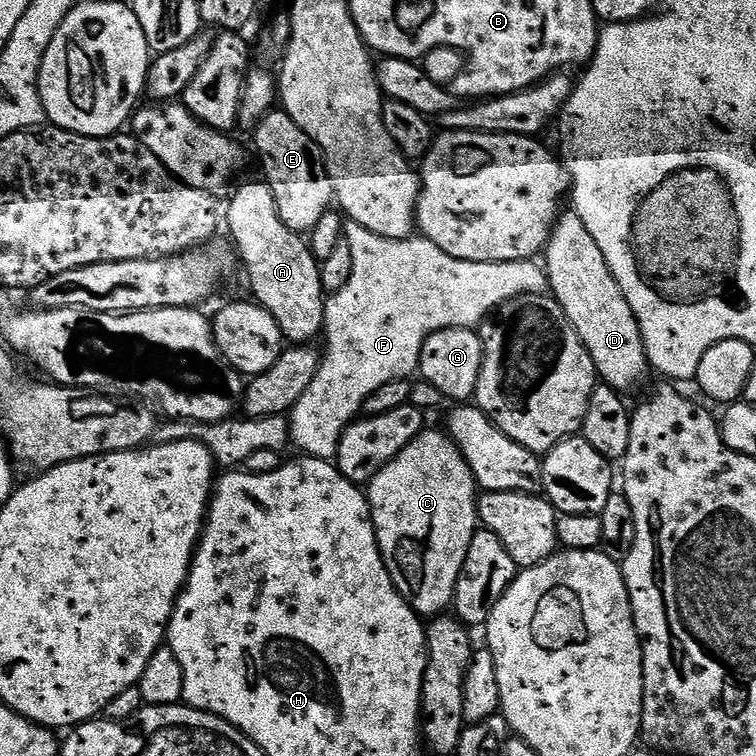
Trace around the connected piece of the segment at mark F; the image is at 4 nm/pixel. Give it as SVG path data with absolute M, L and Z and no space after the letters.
M353 220L345 223L343 239L350 246L350 254L354 254L354 274L350 274L350 282L346 282L342 290L331 293L324 301L322 340L328 343L328 349L323 349L320 369L314 382L310 382L310 390L298 398L288 416L291 447L301 448L304 456L319 460L335 457L341 434L361 415L367 396L380 386L386 386L386 382L409 379L411 372L419 369L422 346L430 334L447 328L475 329L508 300L534 296L538 292L536 272L522 260L501 264L466 262L450 258L446 250L425 240L423 235L391 240L366 230L366 226L358 226Z

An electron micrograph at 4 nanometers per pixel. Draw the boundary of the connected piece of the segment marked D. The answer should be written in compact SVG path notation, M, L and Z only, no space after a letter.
M575 210L561 211L556 226L552 230L552 237L548 239L546 257L548 256L548 284L551 295L556 297L562 306L566 318L574 326L578 338L586 346L590 358L594 358L597 377L603 383L609 384L621 394L628 394L635 384L640 384L650 373L648 355L644 349L644 339L640 333L638 322L634 318L634 310L630 310L630 302L622 294L606 258L602 258L602 250L598 250L598 242L590 238L590 230L582 222L582 218Z

